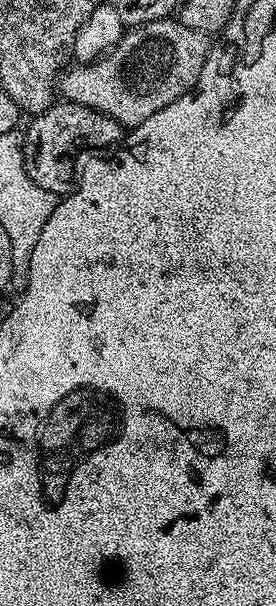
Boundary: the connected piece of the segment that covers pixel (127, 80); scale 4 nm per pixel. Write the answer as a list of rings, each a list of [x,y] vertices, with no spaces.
[[[175,18],[149,22],[141,28],[124,31],[119,43],[108,55],[87,63],[76,63],[74,65],[76,68],[68,67],[62,73],[57,88],[66,103],[84,104],[86,108],[103,112],[118,120],[124,129],[130,130],[195,87],[201,74],[201,66],[205,66],[208,51],[209,36],[206,32],[189,30],[189,26],[179,23]]]

